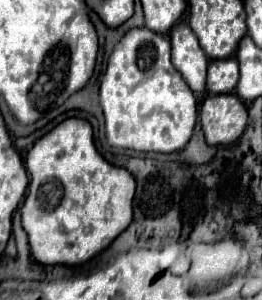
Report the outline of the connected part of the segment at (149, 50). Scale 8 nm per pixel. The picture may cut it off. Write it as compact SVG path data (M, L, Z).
M133 28L119 40L113 54L109 56L107 70L101 78L99 100L105 114L105 136L107 142L115 148L125 148L135 152L161 152L161 154L179 152L191 140L197 122L197 100L171 62L169 38L161 34L153 34L147 28Z

